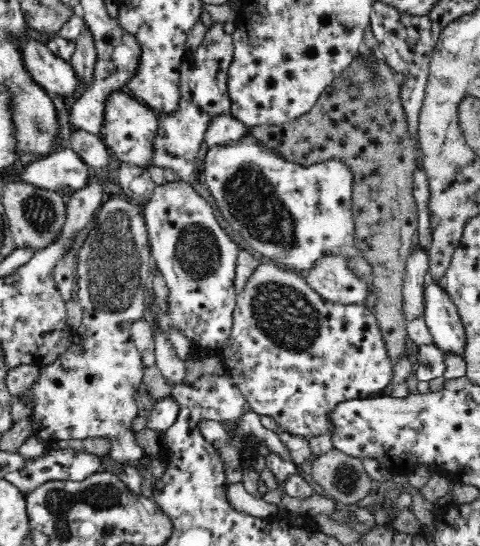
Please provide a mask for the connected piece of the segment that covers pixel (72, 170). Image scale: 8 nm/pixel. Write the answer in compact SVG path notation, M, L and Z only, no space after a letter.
M68 147L27 165L24 171L18 174L18 179L51 190L66 186L79 190L89 186L92 178L92 168Z

